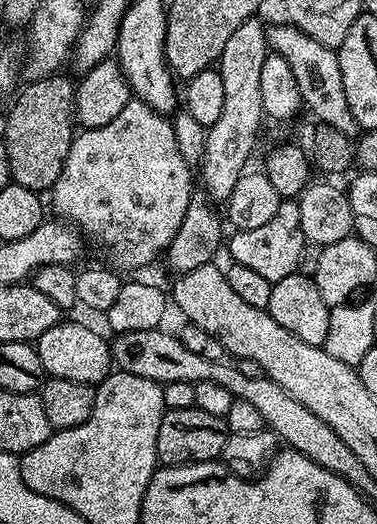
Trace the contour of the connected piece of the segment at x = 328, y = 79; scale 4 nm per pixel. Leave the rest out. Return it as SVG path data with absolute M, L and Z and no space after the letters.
M279 24L268 27L268 49L289 64L296 77L298 92L301 93L304 109L311 112L318 123L336 128L339 132L354 139L359 133L359 125L349 110L349 102L345 97L345 86L342 83L341 66L338 53L329 46L318 44L317 40L305 36L303 32L290 24Z

